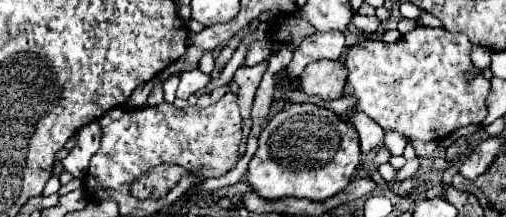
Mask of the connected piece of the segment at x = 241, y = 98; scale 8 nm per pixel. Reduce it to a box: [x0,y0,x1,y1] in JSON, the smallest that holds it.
[233,59,269,155]

